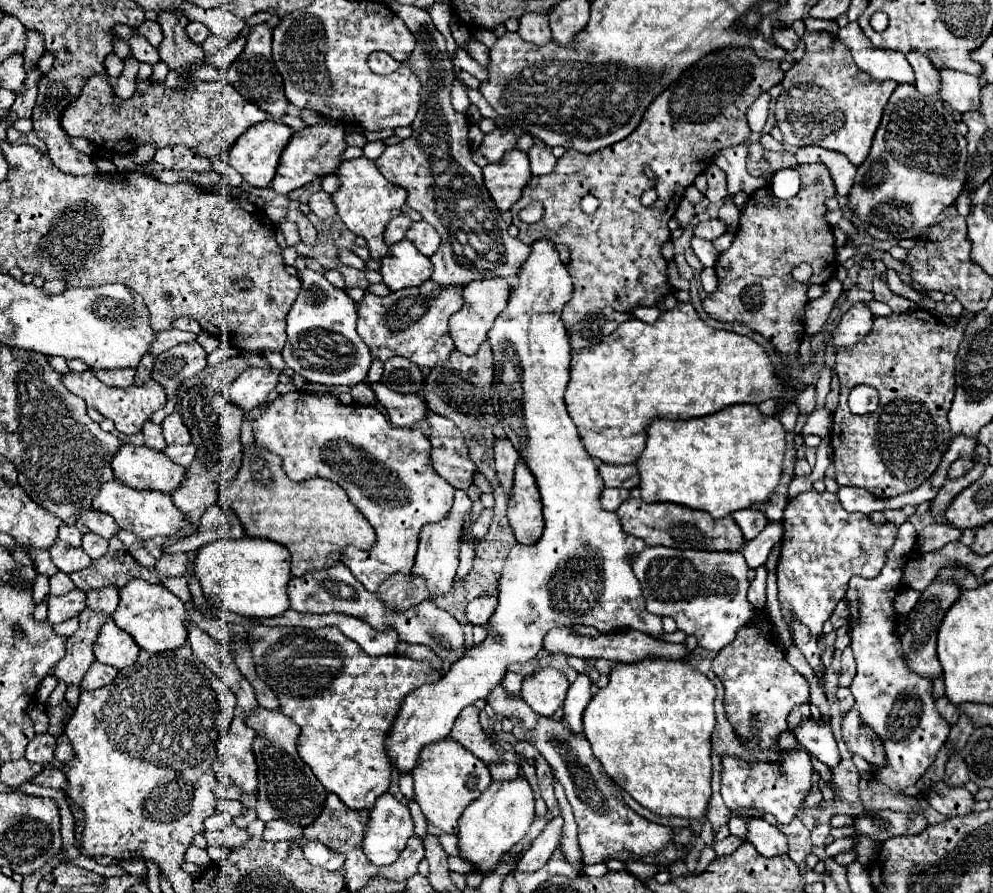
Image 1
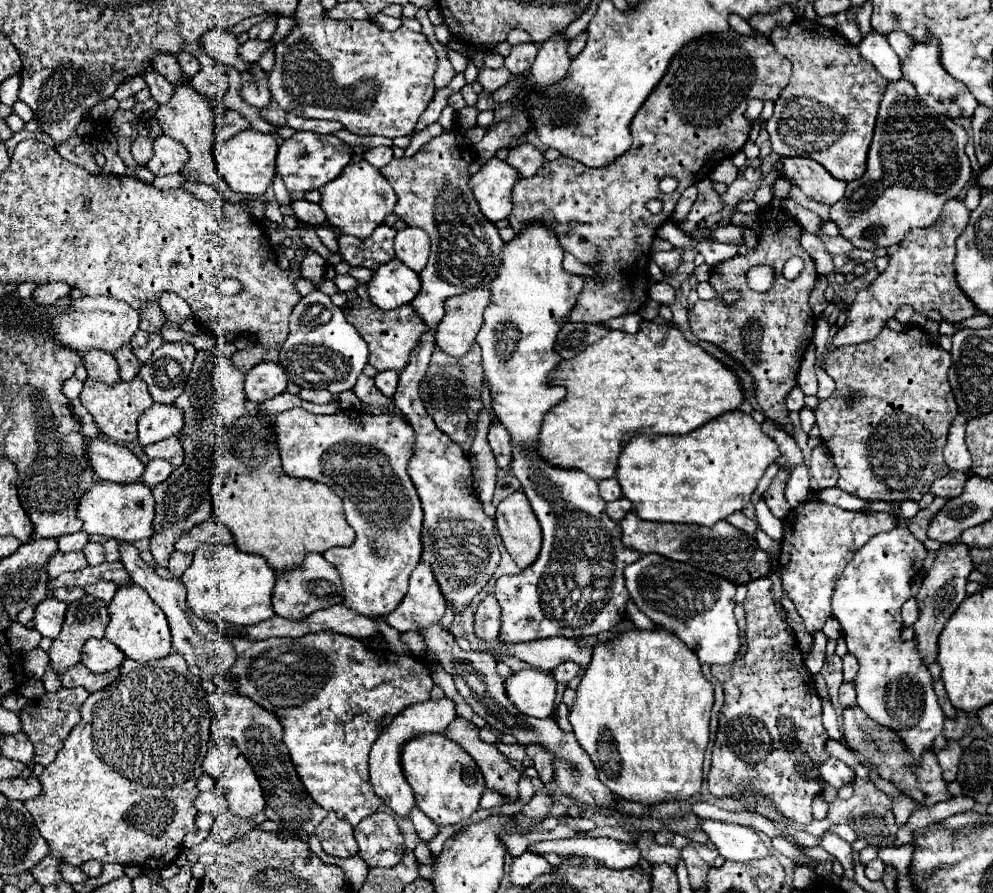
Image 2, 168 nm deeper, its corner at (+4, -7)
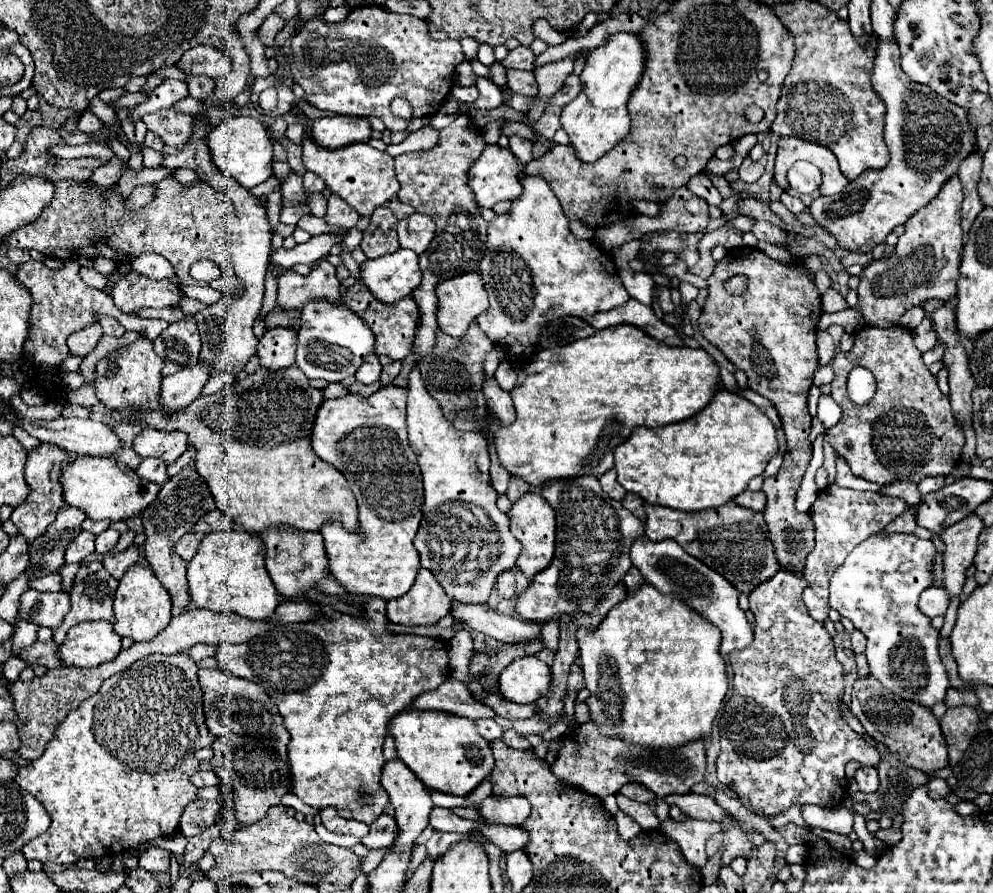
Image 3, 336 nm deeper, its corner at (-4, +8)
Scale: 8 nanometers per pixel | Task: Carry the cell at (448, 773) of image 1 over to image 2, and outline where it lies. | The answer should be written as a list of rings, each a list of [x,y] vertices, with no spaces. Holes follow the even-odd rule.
[[[445,734],[415,736],[415,740],[403,744],[401,768],[415,792],[417,808],[421,808],[435,824],[447,826],[461,822],[479,808],[479,800],[485,790],[483,774],[475,760]]]

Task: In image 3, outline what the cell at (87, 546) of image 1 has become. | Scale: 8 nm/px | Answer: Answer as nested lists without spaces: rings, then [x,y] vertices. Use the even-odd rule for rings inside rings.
[[[107,529],[107,531],[103,531],[103,533],[97,535],[97,539],[95,539],[95,551],[107,553],[107,551],[111,551],[117,545],[117,541],[119,541],[119,533],[115,529]]]

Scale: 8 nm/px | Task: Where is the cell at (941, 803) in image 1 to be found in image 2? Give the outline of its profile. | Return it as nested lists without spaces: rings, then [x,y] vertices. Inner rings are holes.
[[[851,706],[843,710],[843,734],[845,734],[845,742],[853,752],[861,752],[865,758],[869,758],[879,768],[879,774],[885,780],[891,780],[901,792],[909,794],[921,806],[933,806],[937,802],[945,802],[951,798],[935,754],[931,750],[925,752],[923,760],[919,760],[919,768],[911,768],[909,764],[911,756],[907,756],[907,748],[903,748],[903,740],[899,740],[899,736],[891,732],[891,728],[881,728],[881,724],[875,724],[875,720],[871,720],[859,706]]]

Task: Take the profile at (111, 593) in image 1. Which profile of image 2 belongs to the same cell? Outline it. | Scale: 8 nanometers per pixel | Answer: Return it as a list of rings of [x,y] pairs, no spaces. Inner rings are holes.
[[[97,582],[97,584],[87,584],[85,592],[103,600],[103,602],[111,602],[115,592],[117,592],[117,584],[115,582]]]

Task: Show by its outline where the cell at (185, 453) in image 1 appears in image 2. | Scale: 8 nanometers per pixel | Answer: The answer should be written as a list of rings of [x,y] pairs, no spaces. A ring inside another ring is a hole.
[[[151,460],[151,462],[147,464],[141,480],[143,480],[143,484],[147,484],[149,488],[153,488],[153,486],[157,486],[157,484],[163,484],[163,482],[169,478],[171,472],[173,472],[173,466],[171,466],[167,460]]]

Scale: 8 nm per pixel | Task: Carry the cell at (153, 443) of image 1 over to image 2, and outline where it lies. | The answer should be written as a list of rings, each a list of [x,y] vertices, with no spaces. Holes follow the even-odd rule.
[[[155,402],[139,418],[139,442],[141,446],[161,442],[165,438],[177,436],[181,428],[183,428],[183,410],[177,408],[175,404]]]

